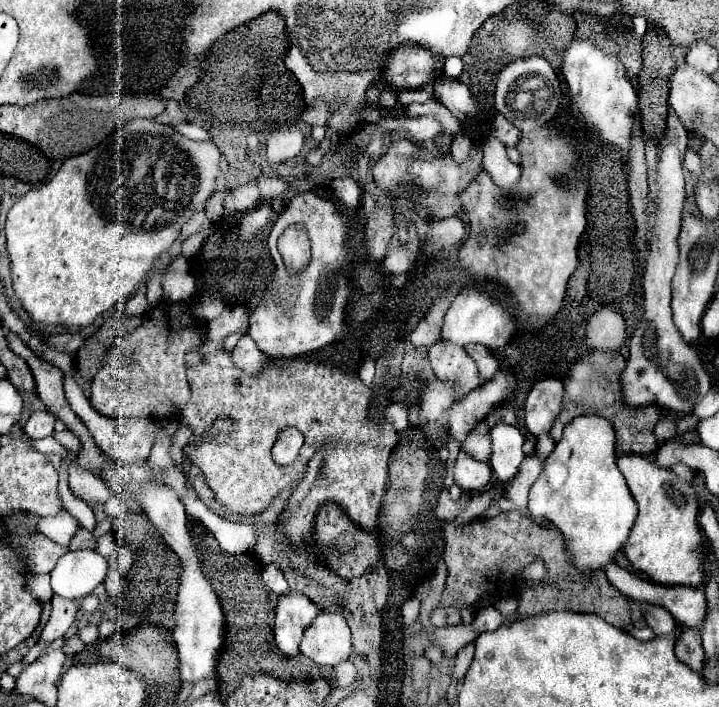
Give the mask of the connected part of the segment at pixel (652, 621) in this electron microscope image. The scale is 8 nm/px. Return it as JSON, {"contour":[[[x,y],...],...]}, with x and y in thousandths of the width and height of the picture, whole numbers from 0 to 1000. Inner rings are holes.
{"contour":[[[900,854],[900,860],[897,860],[894,871],[897,871],[897,877],[900,877],[903,888],[905,888],[914,900],[928,900],[928,897],[939,894],[939,888],[942,888],[942,883],[939,883],[936,871],[933,871],[925,860],[919,860],[919,857]]]}

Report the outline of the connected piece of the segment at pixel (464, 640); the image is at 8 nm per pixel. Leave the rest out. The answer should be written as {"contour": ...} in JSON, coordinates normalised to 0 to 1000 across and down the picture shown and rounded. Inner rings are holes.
{"contour":[[[636,883],[627,888],[605,888],[605,902],[608,908],[616,914],[619,925],[633,925],[633,917],[641,919],[647,911],[658,908],[663,902],[658,885],[647,885],[647,883]]]}

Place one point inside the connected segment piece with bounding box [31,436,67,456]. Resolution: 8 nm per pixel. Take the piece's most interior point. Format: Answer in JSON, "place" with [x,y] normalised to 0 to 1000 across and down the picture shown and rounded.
{"place":[68,628]}

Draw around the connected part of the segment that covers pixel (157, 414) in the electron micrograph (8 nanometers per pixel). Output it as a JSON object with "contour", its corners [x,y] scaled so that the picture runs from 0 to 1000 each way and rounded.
{"contour":[[[221,430],[207,441],[193,467],[166,481],[163,492],[149,501],[143,521],[129,537],[127,571],[135,583],[154,591],[243,591],[249,577],[263,566],[263,546],[257,535],[257,501],[277,489],[277,458],[271,461],[260,436],[249,430]]]}

